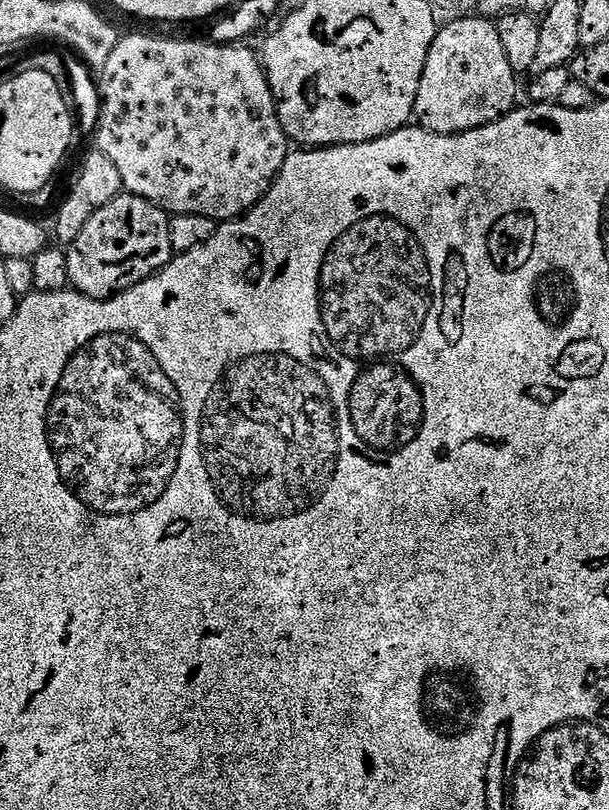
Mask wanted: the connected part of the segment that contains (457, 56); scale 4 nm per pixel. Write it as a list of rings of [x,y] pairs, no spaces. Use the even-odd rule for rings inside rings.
[[[476,14],[467,16],[437,31],[422,70],[414,120],[434,134],[457,136],[481,128],[508,115],[518,104],[518,74],[507,61],[497,25]]]

